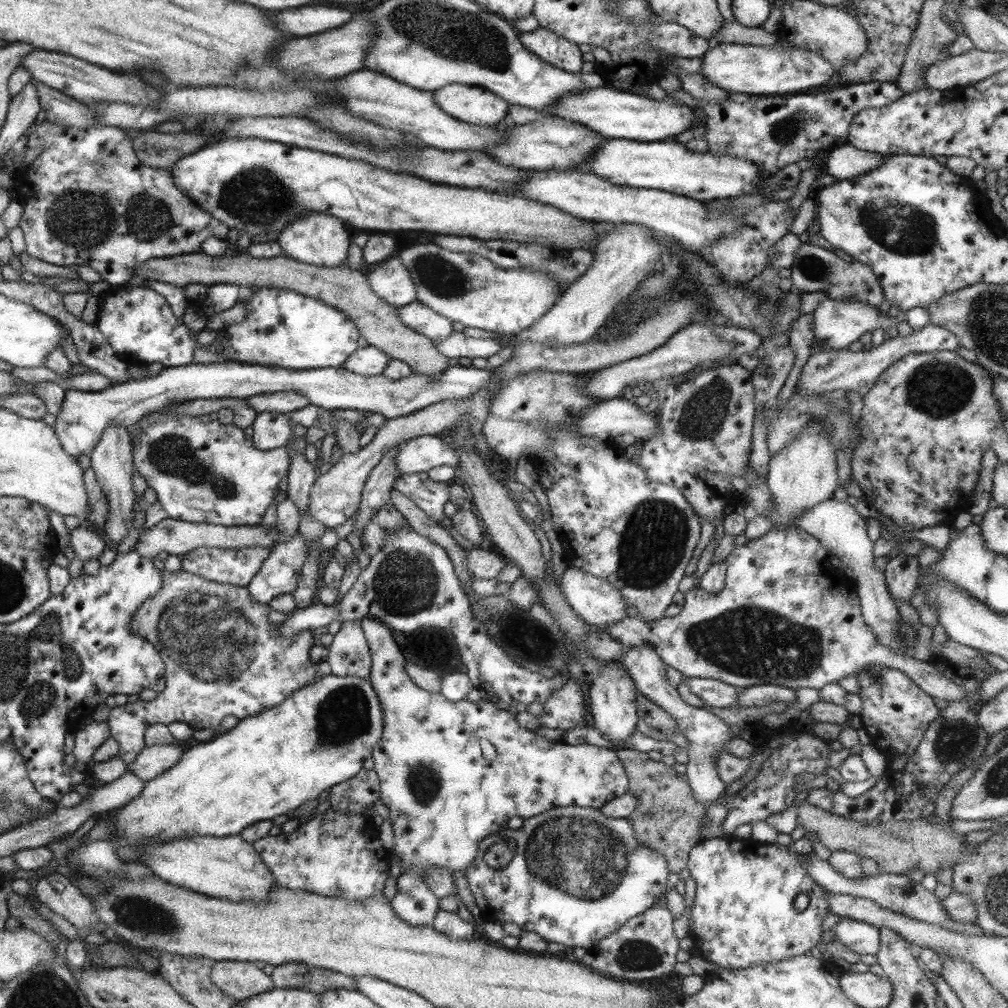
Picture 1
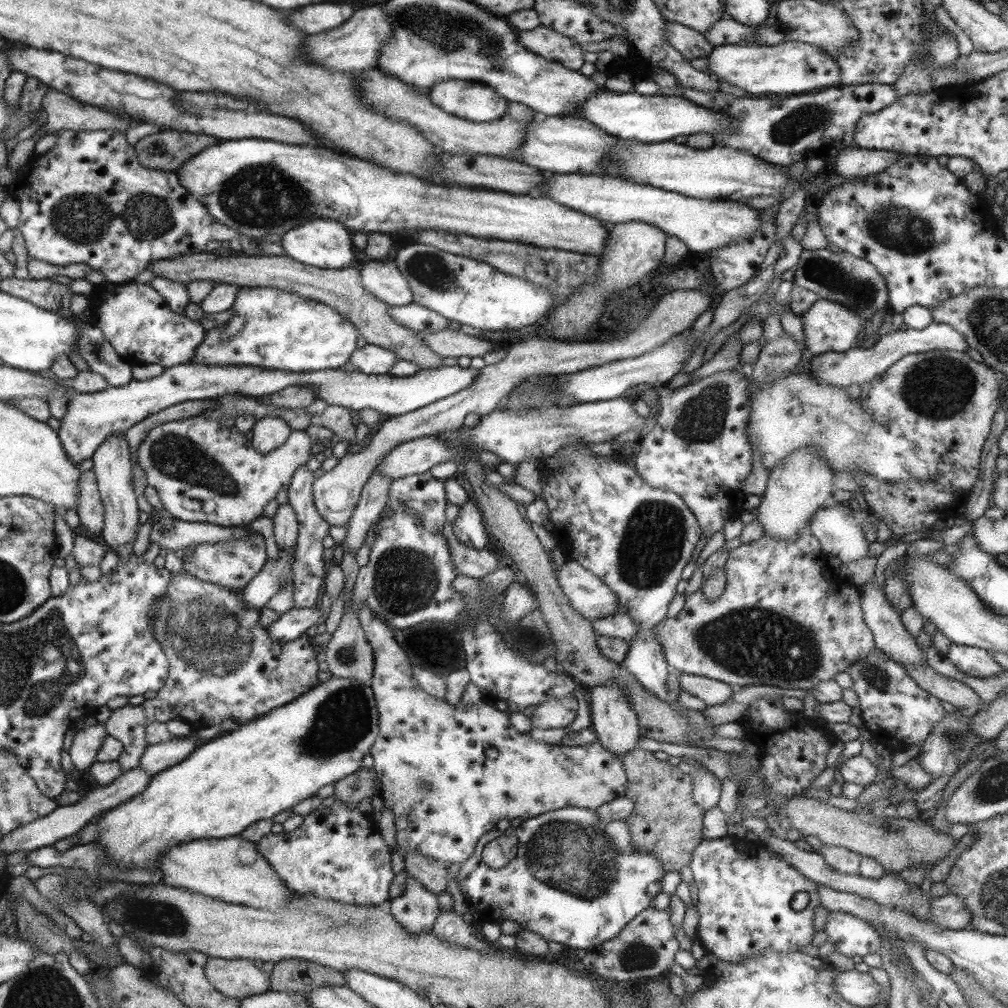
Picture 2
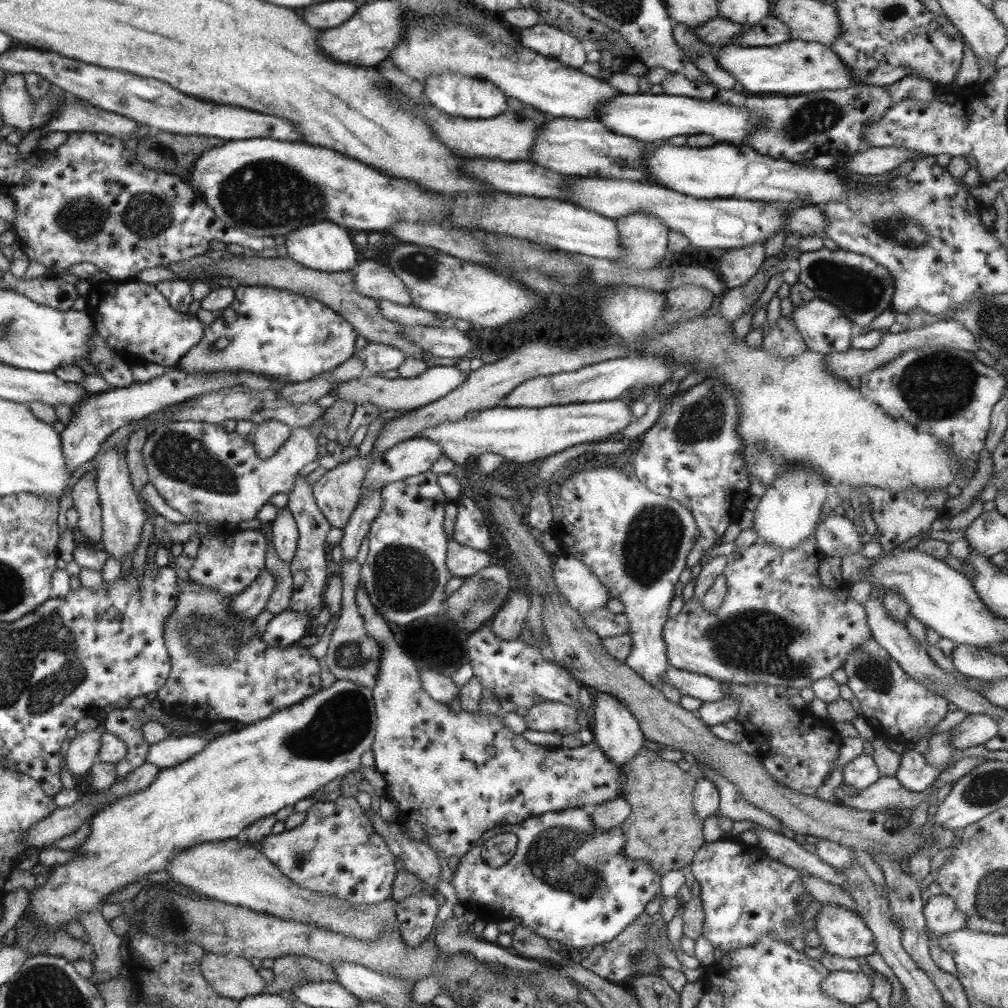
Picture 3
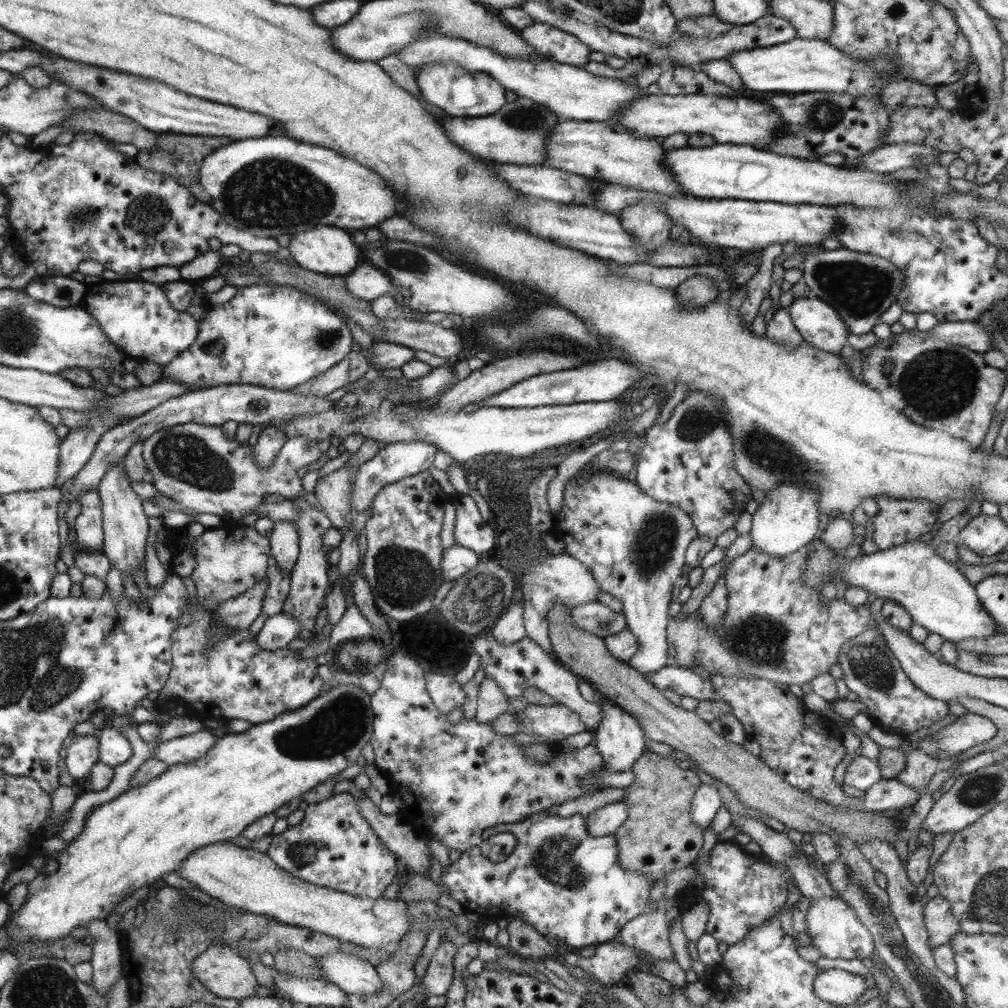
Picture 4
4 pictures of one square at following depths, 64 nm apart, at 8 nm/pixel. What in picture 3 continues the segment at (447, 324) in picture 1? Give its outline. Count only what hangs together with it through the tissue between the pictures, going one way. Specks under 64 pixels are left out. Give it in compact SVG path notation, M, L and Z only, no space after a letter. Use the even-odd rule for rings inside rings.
M377 300L379 314L395 324L405 326L441 326L441 322L435 318L435 314L421 310L417 306L399 306L389 300Z

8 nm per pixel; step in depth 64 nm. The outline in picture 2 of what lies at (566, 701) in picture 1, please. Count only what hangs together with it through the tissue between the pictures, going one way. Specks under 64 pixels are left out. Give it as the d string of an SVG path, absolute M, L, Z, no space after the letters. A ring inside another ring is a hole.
M547 700L541 702L533 714L531 714L531 730L541 728L541 730L551 730L551 728L567 728L575 718L575 702L563 708L561 700Z

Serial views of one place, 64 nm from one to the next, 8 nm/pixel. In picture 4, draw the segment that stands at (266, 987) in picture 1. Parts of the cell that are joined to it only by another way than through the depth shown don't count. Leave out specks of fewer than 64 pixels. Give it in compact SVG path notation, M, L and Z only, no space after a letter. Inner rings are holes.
M209 946L193 960L193 976L215 996L245 1000L257 986L247 962L227 946Z

